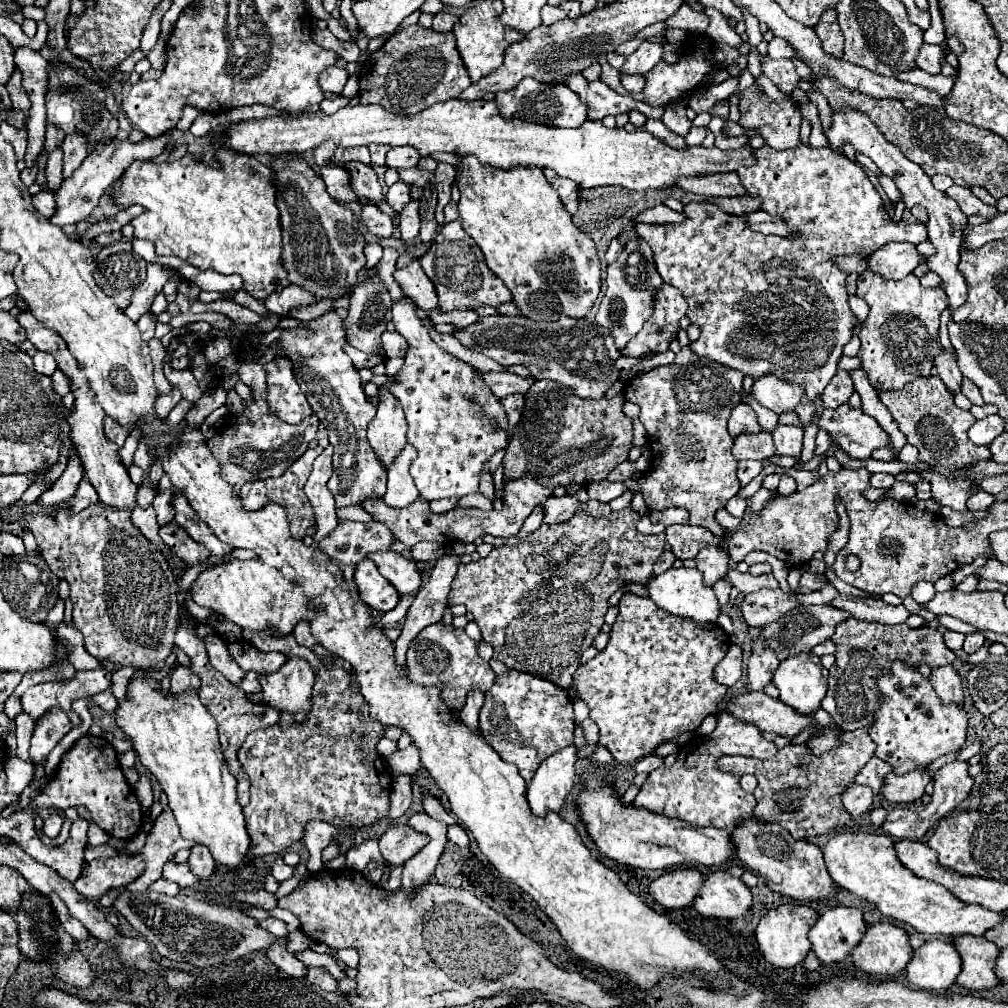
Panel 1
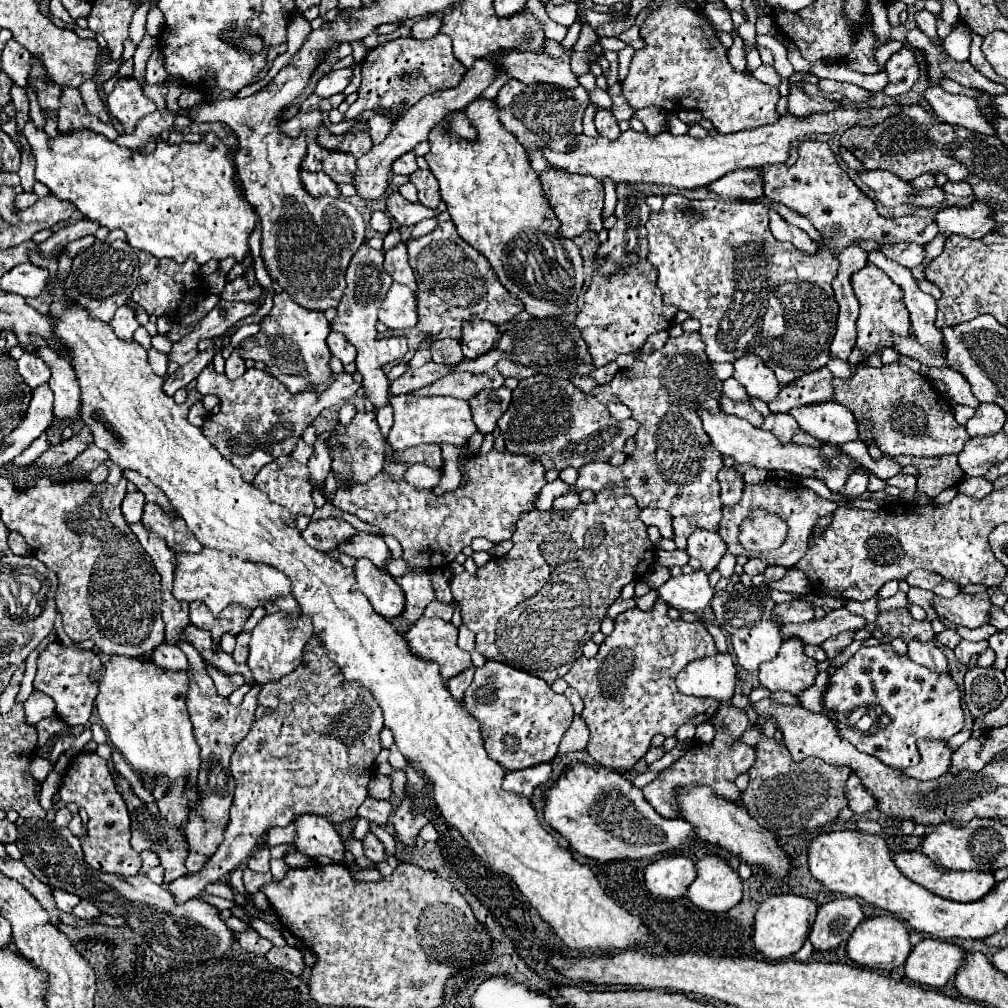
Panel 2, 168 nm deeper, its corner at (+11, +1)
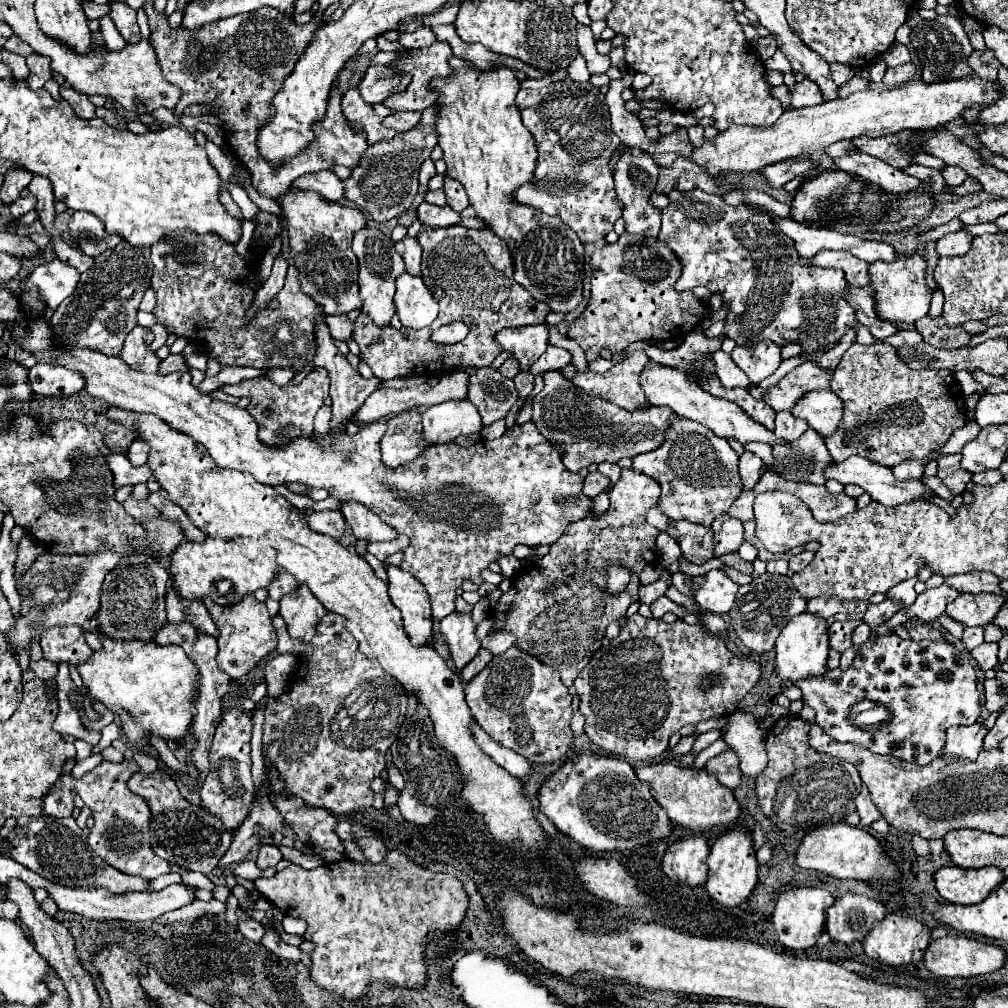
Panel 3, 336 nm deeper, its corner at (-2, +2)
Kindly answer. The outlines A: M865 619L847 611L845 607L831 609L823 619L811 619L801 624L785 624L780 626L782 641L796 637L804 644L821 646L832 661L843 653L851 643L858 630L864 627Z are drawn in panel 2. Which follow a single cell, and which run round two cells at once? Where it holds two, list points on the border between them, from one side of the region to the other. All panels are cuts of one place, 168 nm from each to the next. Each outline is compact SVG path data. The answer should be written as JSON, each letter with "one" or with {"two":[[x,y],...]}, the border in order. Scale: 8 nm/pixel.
{"A":{"two":[[856,631],[852,629],[842,631],[835,636],[827,638],[819,645]]}}

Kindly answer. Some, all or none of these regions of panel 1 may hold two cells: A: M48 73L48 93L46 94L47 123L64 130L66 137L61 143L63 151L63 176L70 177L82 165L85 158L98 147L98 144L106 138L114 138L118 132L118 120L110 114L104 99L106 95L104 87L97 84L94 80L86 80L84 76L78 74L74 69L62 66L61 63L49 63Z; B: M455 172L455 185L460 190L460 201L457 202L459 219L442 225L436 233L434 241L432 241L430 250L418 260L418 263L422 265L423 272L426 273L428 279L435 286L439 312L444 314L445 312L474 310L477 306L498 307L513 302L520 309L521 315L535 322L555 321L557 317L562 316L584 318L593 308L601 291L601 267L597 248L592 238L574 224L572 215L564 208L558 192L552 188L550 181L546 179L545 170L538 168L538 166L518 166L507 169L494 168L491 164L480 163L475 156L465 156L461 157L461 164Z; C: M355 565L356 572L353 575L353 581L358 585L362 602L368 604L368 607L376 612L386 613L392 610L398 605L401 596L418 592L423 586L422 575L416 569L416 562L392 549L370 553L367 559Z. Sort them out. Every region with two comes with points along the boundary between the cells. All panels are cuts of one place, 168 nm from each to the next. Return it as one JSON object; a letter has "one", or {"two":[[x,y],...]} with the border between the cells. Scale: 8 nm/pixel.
{"A":{"two":[[66,135],[76,130],[82,132],[88,141],[89,152]]},"B":{"two":[[459,218],[461,227],[480,249],[487,266],[509,290],[513,301]]},"C":{"two":[[367,559],[369,558],[373,562],[401,595]]}}

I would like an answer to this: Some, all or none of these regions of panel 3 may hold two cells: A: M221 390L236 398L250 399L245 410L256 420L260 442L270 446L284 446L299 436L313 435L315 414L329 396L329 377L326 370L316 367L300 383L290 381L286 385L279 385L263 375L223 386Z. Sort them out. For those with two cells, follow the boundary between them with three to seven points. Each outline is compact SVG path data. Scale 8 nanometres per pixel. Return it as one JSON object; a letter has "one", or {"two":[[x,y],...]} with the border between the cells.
{"A":"one"}

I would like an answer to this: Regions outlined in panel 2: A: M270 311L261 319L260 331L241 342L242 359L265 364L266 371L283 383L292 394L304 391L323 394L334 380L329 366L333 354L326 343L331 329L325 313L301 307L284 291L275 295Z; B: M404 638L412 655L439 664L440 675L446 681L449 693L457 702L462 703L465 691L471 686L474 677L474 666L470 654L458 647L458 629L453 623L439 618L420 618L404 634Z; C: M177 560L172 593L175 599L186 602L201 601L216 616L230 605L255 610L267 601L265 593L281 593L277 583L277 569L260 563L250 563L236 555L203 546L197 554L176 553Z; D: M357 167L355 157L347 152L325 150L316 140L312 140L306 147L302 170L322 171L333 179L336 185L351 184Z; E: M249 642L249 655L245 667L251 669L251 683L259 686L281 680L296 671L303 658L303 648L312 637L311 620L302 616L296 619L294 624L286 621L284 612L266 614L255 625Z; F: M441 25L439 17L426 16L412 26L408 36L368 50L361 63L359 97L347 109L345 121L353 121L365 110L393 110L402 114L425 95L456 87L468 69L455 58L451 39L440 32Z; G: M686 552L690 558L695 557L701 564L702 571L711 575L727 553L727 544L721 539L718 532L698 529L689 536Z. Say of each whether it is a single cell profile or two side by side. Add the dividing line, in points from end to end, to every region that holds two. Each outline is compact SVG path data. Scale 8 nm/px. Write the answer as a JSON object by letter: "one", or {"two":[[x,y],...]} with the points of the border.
{"A":"one","B":{"two":[[473,668],[470,667],[462,670],[446,682]]},"C":"one","D":"one","E":"one","F":{"two":[[439,32],[422,39],[408,35]]},"G":"one"}

